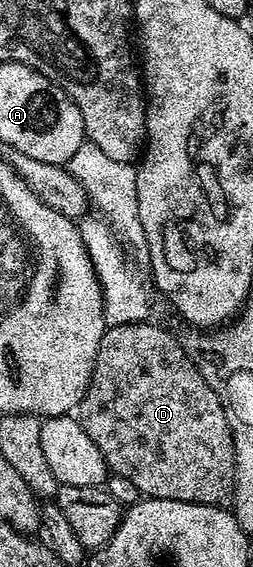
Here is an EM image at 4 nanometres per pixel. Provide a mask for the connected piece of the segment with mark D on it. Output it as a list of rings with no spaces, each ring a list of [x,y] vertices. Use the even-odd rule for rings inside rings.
[[[150,323],[110,324],[106,332],[98,337],[98,349],[92,362],[90,381],[84,385],[82,398],[76,404],[76,419],[88,434],[88,438],[96,442],[100,454],[104,454],[107,469],[115,476],[128,478],[128,482],[132,482],[132,486],[136,486],[143,497],[151,500],[179,500],[189,504],[229,505],[234,499],[234,439],[224,406],[212,390],[212,386],[200,374],[198,365],[192,358],[188,358],[188,354],[182,348],[181,339],[177,335],[173,336],[168,329]]]

